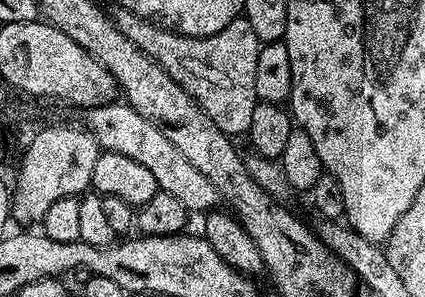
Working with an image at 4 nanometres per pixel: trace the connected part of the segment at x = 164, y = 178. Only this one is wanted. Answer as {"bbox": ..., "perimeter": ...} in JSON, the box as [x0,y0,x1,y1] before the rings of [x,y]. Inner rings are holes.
{"bbox":[87,100,221,212],"perimeter":[[[117,100],[107,102],[105,106],[93,106],[87,114],[87,129],[96,135],[101,151],[118,152],[122,156],[130,156],[130,160],[138,160],[138,164],[144,165],[154,175],[157,187],[177,197],[189,212],[217,209],[221,201],[218,188],[214,188],[214,184],[210,184],[210,180],[206,180],[206,176],[202,176],[202,172],[198,172],[198,168],[194,168],[194,164],[190,164],[190,160],[186,160],[174,144],[170,144],[170,140],[166,140],[162,131],[145,116],[139,115],[127,101]]]}

